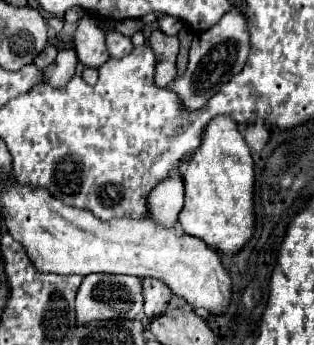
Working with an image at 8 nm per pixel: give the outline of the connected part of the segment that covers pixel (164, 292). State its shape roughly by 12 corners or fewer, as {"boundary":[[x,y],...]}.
{"boundary":[[141,278],[143,308],[149,320],[163,314],[171,296],[157,278]]}

